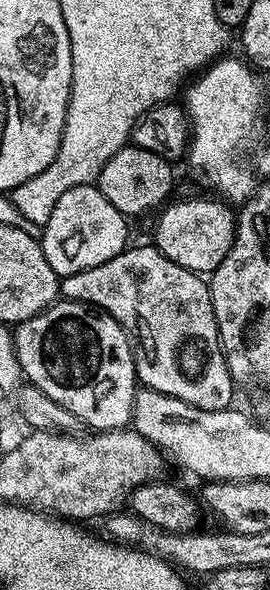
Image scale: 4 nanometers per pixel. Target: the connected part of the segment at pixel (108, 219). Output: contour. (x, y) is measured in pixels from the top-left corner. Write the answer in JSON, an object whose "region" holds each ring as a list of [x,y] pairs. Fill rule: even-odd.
{"region":[[[94,183],[68,189],[60,196],[41,230],[39,241],[47,264],[62,278],[106,263],[126,249],[127,222],[126,215],[119,212]]]}

